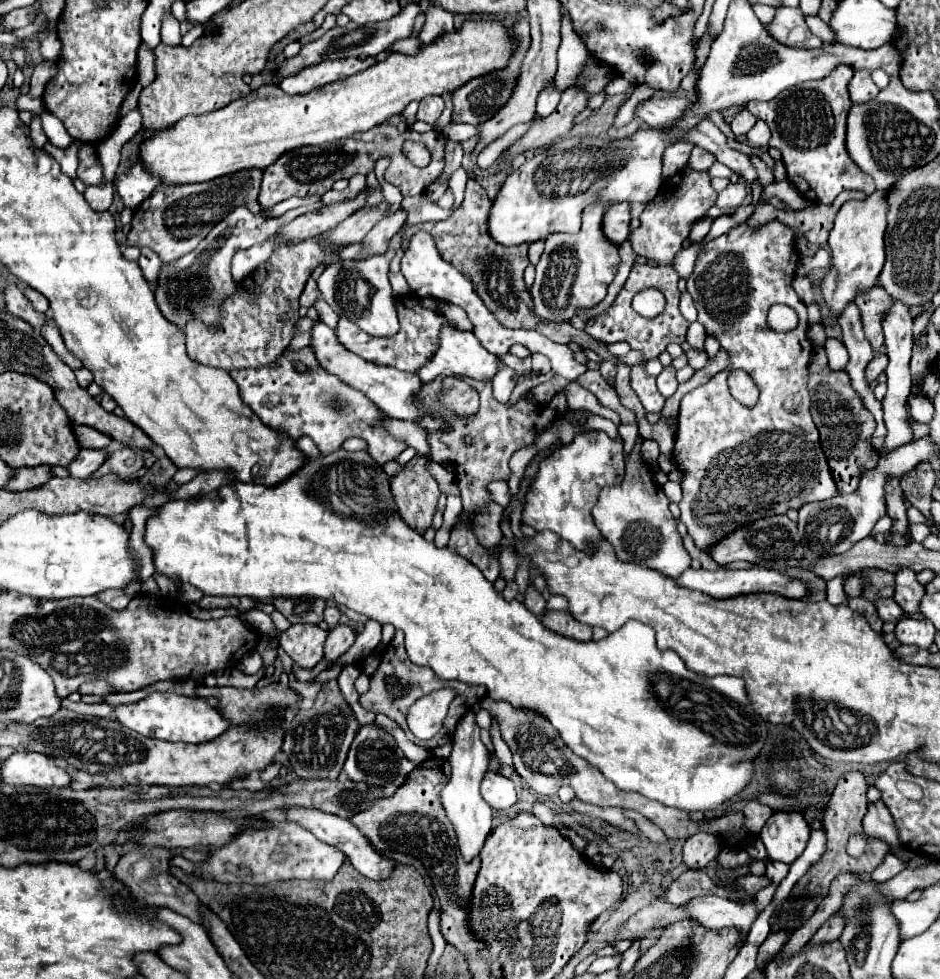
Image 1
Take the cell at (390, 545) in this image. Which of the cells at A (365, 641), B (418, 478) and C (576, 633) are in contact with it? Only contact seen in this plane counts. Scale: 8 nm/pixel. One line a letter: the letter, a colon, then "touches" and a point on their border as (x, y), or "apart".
A: touches (376, 620)
B: touches (398, 515)
C: touches (561, 634)

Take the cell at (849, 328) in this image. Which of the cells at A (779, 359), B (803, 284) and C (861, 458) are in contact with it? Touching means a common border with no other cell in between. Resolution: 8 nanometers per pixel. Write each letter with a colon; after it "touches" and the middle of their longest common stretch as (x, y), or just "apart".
A: apart
B: apart
C: touches (862, 406)

